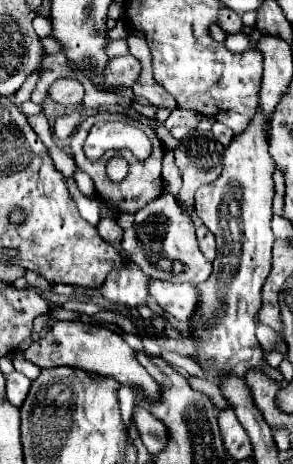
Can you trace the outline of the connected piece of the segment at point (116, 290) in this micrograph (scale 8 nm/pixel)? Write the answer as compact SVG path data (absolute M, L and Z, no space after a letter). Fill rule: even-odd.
M127 262L127 266L117 268L109 274L105 284L99 288L101 296L113 304L123 304L137 308L147 302L147 278L133 262Z

